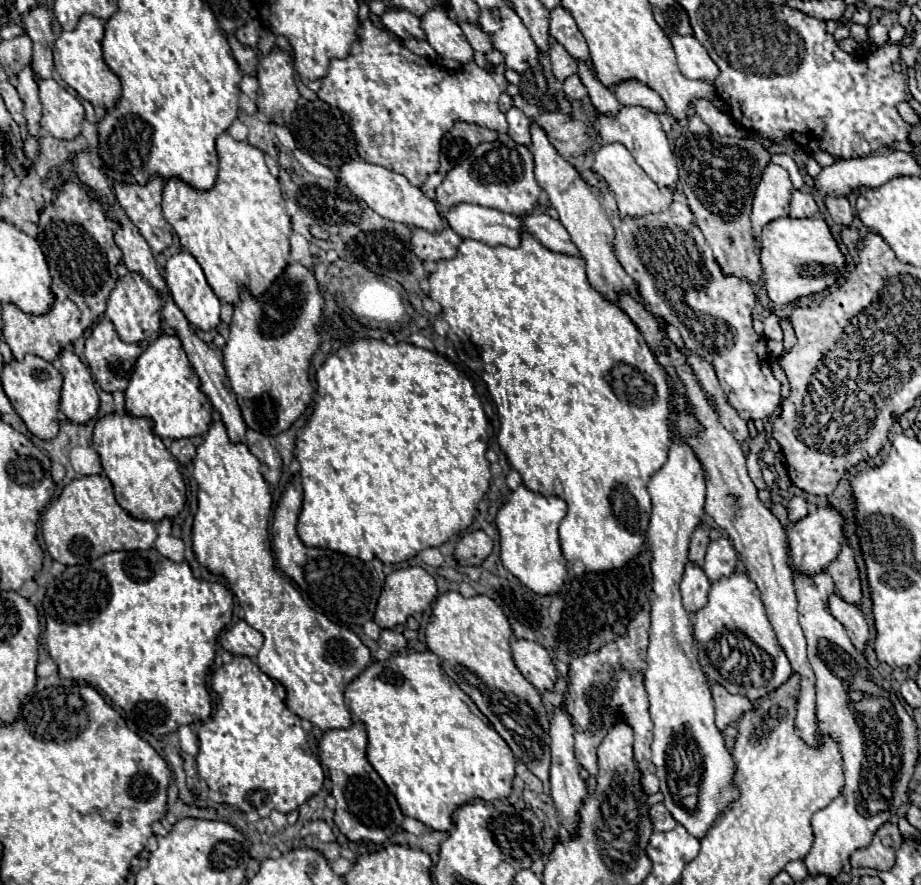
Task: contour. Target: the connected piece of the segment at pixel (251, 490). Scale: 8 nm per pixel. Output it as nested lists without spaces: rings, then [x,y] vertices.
[[[216,410],[214,420],[210,422],[208,432],[202,436],[202,444],[198,446],[198,454],[194,458],[194,478],[198,482],[198,512],[194,516],[192,528],[194,554],[204,568],[228,582],[232,594],[238,598],[244,610],[244,620],[264,636],[264,644],[258,654],[260,670],[286,688],[284,702],[296,716],[310,720],[320,730],[348,728],[352,724],[352,716],[344,704],[344,688],[368,666],[370,650],[352,630],[330,622],[324,614],[306,606],[300,592],[276,568],[268,532],[272,496],[260,474],[260,462],[244,442],[230,442],[226,426],[222,424]]]

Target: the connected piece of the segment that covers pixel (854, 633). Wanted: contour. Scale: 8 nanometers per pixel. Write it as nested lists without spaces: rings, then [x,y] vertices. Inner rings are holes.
[[[838,592],[830,594],[828,598],[828,608],[830,608],[830,614],[844,624],[852,644],[862,652],[862,648],[866,646],[868,642],[868,624],[864,620],[864,614],[862,610],[856,606],[856,604],[850,604],[846,602]]]

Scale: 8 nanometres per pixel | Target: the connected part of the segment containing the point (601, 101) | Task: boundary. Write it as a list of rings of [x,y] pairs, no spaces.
[[[578,62],[578,76],[580,76],[582,84],[586,86],[588,96],[590,96],[590,100],[596,106],[598,112],[616,114],[620,110],[620,104],[618,104],[616,96],[612,96],[612,92],[596,80],[596,76],[592,74],[592,70],[584,62]]]

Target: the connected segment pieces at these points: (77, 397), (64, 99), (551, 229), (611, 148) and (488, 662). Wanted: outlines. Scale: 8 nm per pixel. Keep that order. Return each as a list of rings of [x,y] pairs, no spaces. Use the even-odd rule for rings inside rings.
[[[62,350],[60,362],[63,377],[60,410],[72,424],[86,426],[100,410],[100,398],[94,378],[74,352]]]
[[[56,80],[40,82],[40,102],[42,102],[42,128],[54,138],[72,140],[80,134],[84,122],[84,108],[62,84]]]
[[[546,212],[524,214],[522,224],[546,248],[550,248],[554,252],[564,252],[564,254],[570,254],[570,256],[580,256],[578,248],[570,240],[566,228],[558,220],[550,218]]]
[[[604,144],[594,158],[592,168],[606,180],[610,190],[614,192],[618,200],[618,210],[624,212],[624,216],[644,216],[654,212],[664,212],[672,204],[672,192],[674,188],[658,186],[634,160],[634,156],[624,148],[624,144]]]
[[[446,592],[436,600],[432,618],[426,628],[426,644],[440,658],[440,666],[444,668],[444,672],[472,698],[478,710],[490,720],[492,728],[504,738],[504,742],[514,752],[516,760],[524,762],[528,770],[534,776],[538,776],[542,782],[548,782],[548,776],[550,776],[548,714],[542,706],[542,700],[536,688],[516,668],[512,654],[510,654],[510,638],[512,638],[512,628],[504,612],[500,612],[494,600],[490,600],[488,596],[464,598],[458,592]]]

